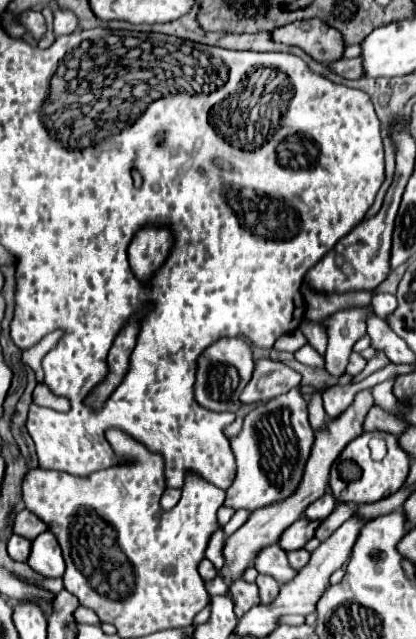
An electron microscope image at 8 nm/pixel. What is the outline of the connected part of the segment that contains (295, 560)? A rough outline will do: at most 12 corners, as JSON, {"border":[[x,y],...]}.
{"border":[[306,549],[288,551],[288,563],[300,571],[310,559]]}

